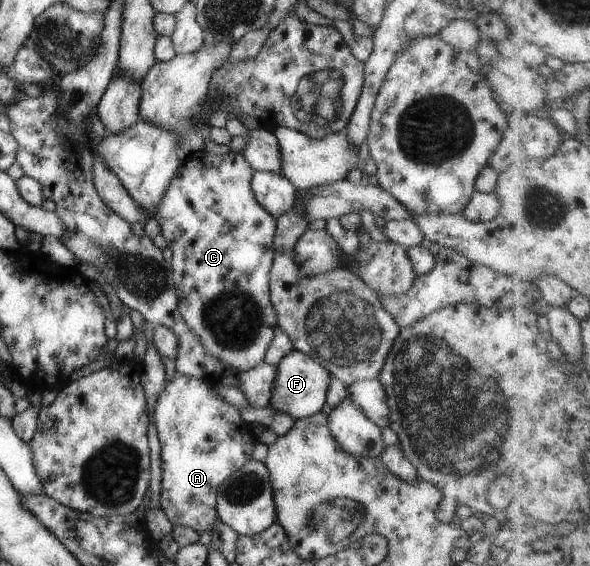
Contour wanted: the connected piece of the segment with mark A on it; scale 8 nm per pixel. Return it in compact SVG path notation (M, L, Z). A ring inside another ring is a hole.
M174 373L163 384L152 423L160 445L159 504L173 526L190 527L201 534L216 523L216 495L220 482L251 458L257 443L254 428L242 421L240 411L218 395L212 383Z

